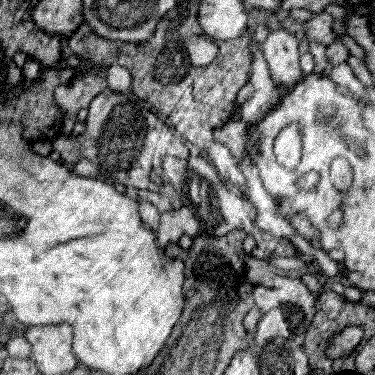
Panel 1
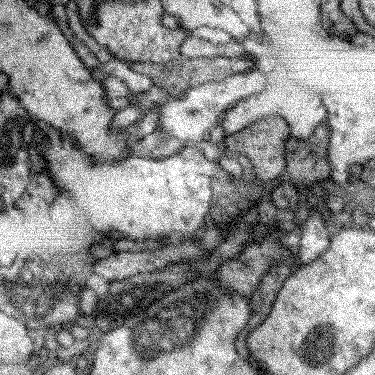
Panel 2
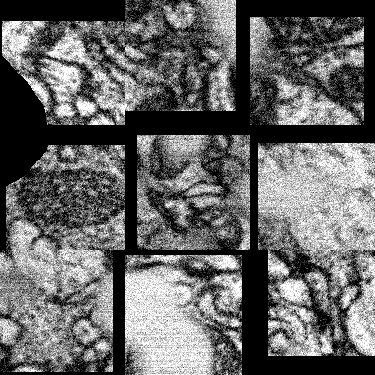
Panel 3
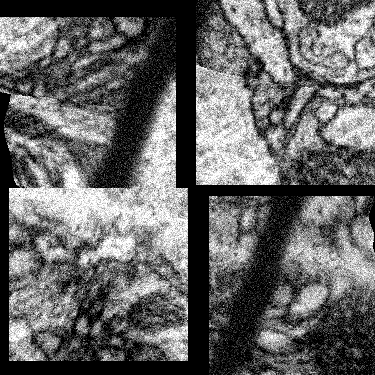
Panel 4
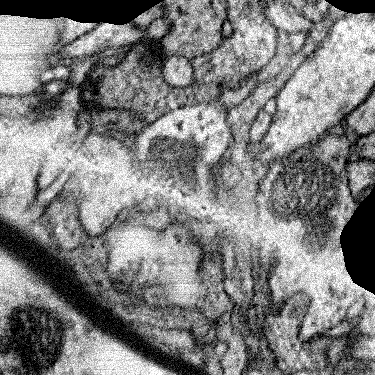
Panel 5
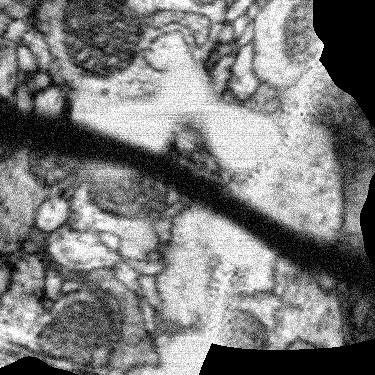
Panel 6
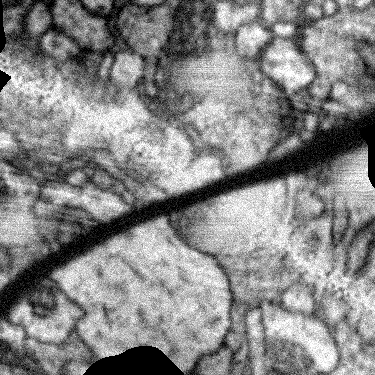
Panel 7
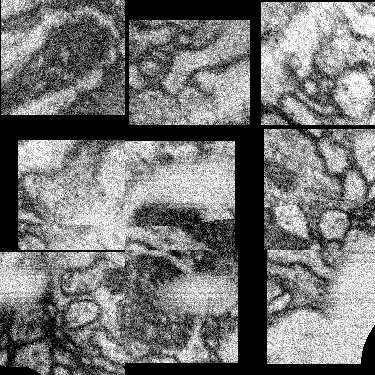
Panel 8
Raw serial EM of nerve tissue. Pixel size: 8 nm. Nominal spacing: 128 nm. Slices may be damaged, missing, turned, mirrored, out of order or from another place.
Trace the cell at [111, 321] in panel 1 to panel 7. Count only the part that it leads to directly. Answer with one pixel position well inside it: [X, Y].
[152, 301]

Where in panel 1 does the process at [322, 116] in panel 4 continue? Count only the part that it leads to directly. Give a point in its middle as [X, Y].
[268, 298]

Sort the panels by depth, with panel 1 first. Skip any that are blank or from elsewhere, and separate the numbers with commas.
1, 6, 7, 3, 4, 8, 5, 2

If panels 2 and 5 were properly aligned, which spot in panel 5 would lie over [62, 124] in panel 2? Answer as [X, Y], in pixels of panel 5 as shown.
[271, 168]

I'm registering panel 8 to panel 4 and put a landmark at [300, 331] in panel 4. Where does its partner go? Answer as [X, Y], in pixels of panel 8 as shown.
[170, 253]

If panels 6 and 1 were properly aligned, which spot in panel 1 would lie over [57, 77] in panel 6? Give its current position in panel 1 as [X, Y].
[296, 79]

